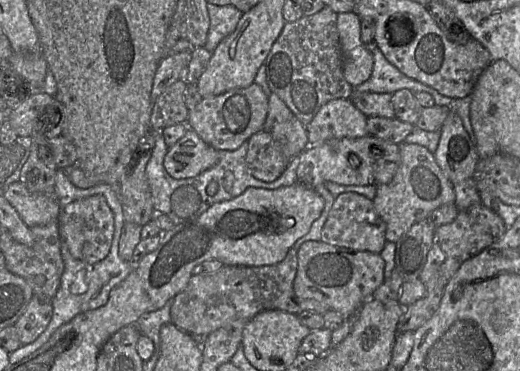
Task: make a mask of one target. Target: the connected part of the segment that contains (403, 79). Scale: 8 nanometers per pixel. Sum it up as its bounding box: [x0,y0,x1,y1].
[355,46,453,106]

